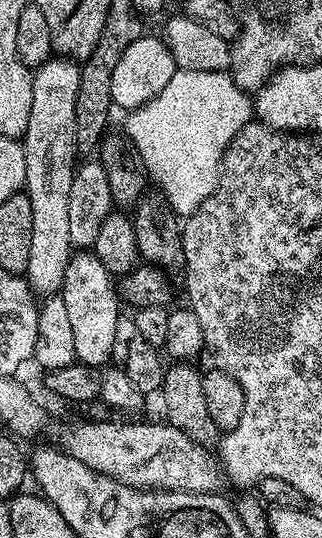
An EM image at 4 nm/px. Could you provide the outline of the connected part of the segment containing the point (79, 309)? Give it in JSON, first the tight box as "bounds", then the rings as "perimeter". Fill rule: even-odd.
{"bounds":[61,251,121,367],"perimeter":[[[94,251],[72,252],[65,267],[61,295],[65,299],[73,331],[76,362],[96,367],[106,366],[113,355],[113,339],[121,316],[121,302],[113,274],[107,270],[105,263],[101,263],[101,259],[97,259]]]}

